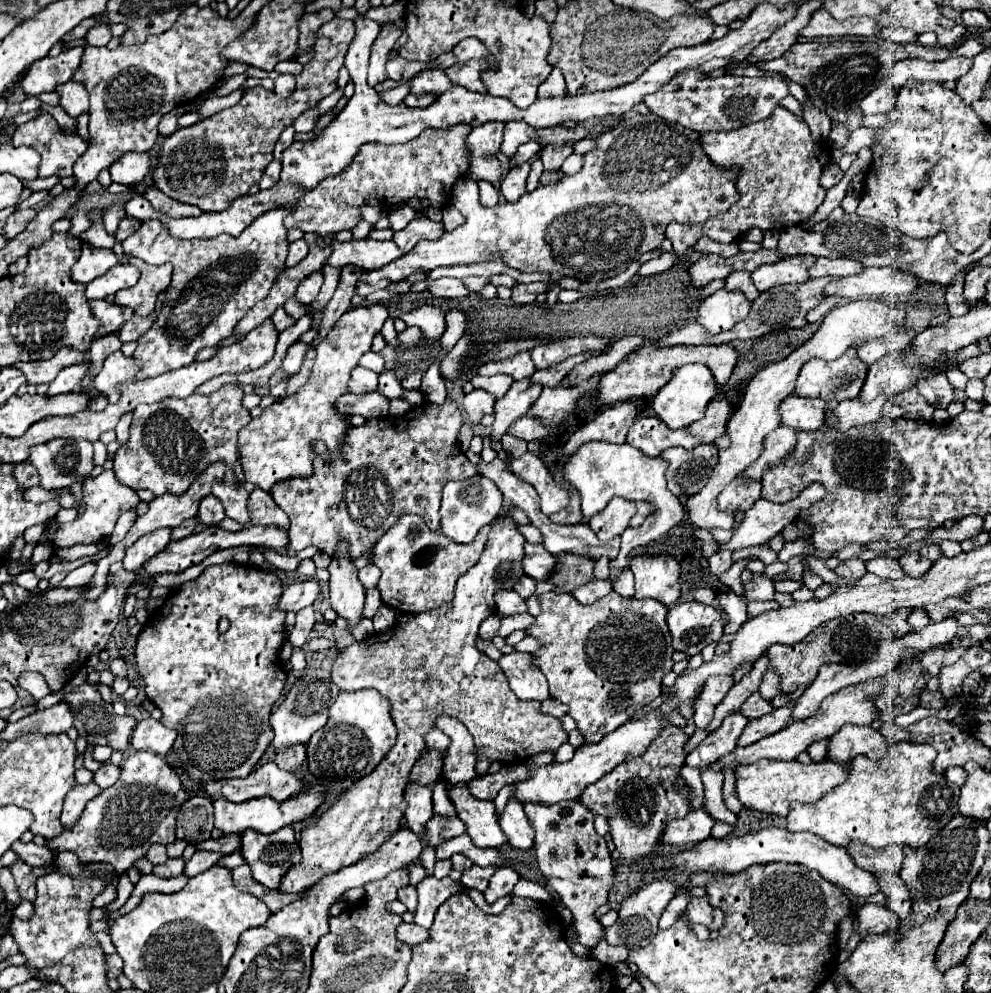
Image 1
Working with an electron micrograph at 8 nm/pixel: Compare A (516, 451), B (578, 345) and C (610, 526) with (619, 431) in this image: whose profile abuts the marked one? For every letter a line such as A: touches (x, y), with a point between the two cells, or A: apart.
A: apart
B: apart
C: apart

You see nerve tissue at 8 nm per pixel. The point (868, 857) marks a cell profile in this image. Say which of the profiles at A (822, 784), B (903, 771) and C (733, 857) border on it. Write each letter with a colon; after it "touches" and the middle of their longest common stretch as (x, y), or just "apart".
A: apart
B: touches (872, 847)
C: touches (857, 864)

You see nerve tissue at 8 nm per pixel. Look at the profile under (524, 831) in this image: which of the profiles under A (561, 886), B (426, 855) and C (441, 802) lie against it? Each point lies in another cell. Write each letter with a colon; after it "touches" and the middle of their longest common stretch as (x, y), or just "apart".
A: touches (529, 823)
B: apart
C: apart

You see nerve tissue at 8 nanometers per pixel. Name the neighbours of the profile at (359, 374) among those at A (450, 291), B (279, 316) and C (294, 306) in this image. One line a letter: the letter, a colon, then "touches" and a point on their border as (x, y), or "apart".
A: apart
B: apart
C: apart

